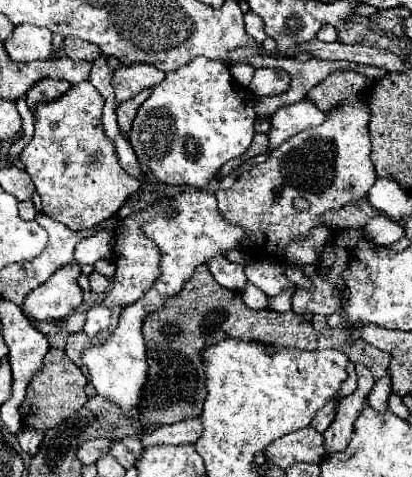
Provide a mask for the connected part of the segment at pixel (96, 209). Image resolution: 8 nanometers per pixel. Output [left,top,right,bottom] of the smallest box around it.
[20,80,140,230]

